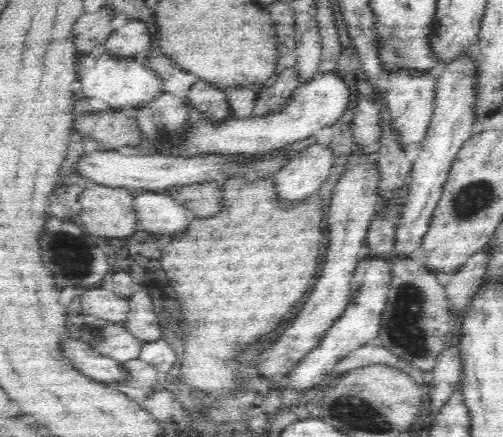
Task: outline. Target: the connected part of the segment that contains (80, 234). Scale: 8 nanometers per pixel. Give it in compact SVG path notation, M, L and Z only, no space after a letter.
M53 215L46 216L44 233L40 239L42 263L46 263L46 267L50 267L52 275L54 275L54 287L58 291L62 291L66 287L76 287L80 292L100 283L102 279L106 280L105 275L108 273L106 261L108 259L106 259L104 251L90 239L90 235L86 235L87 232L80 225L81 223L76 223L76 221L70 223L70 221L60 221Z

